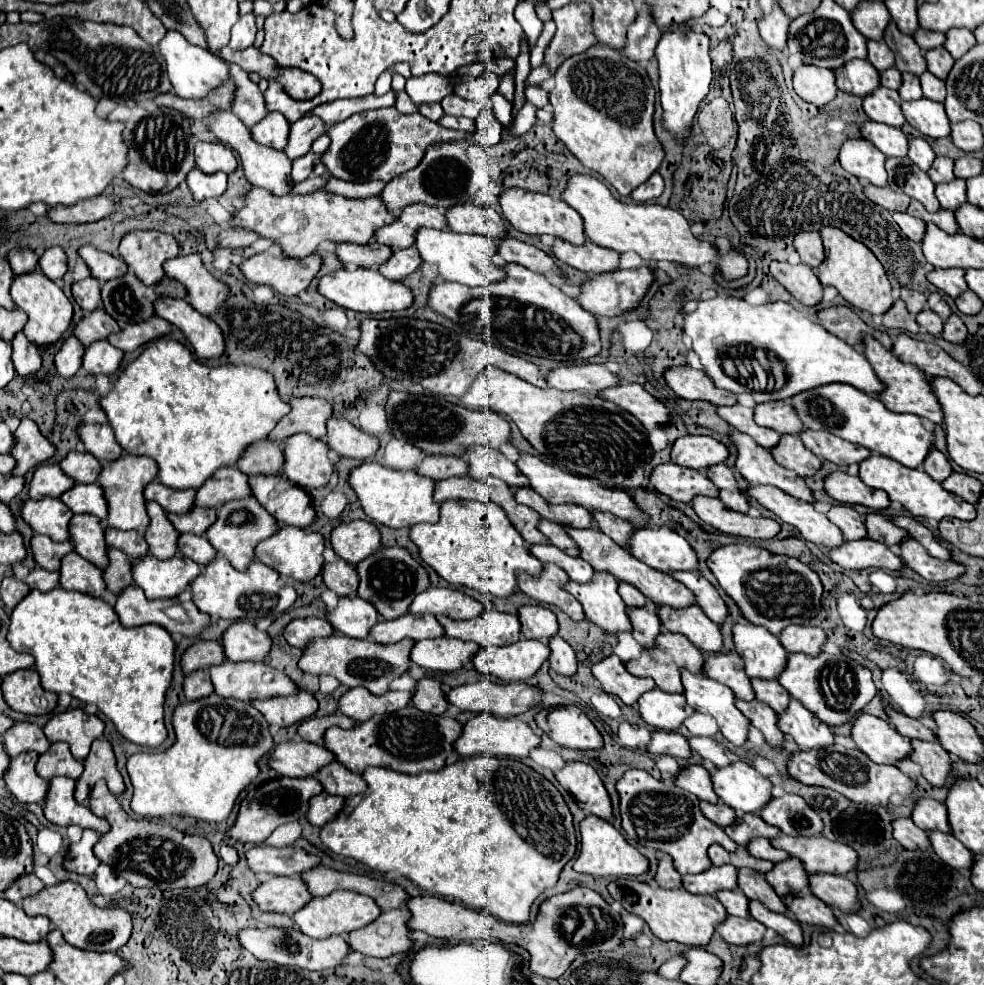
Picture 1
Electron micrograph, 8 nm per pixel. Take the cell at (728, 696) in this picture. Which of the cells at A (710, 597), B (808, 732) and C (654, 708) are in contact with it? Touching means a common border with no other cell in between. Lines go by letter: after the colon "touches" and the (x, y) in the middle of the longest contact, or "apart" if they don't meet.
A: apart
B: apart
C: touches (688, 703)

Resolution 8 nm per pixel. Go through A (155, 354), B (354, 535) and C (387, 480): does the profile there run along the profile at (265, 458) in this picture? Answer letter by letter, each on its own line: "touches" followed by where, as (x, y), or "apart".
A: touches (249, 447)
B: apart
C: apart

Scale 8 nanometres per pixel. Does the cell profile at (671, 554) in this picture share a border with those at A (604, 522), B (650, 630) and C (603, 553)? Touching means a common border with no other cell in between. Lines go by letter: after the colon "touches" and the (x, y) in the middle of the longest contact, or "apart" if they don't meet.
A: touches (630, 537)
B: apart
C: touches (647, 564)

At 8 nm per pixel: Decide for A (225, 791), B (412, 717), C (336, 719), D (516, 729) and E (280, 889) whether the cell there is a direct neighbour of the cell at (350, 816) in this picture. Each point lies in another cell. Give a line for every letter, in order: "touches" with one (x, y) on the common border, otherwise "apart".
A: apart
B: touches (403, 772)
C: apart
D: touches (488, 754)
E: apart

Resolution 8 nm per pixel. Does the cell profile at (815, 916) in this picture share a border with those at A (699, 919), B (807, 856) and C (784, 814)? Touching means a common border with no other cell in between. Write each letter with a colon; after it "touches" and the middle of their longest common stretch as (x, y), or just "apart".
A: apart
B: apart
C: apart

